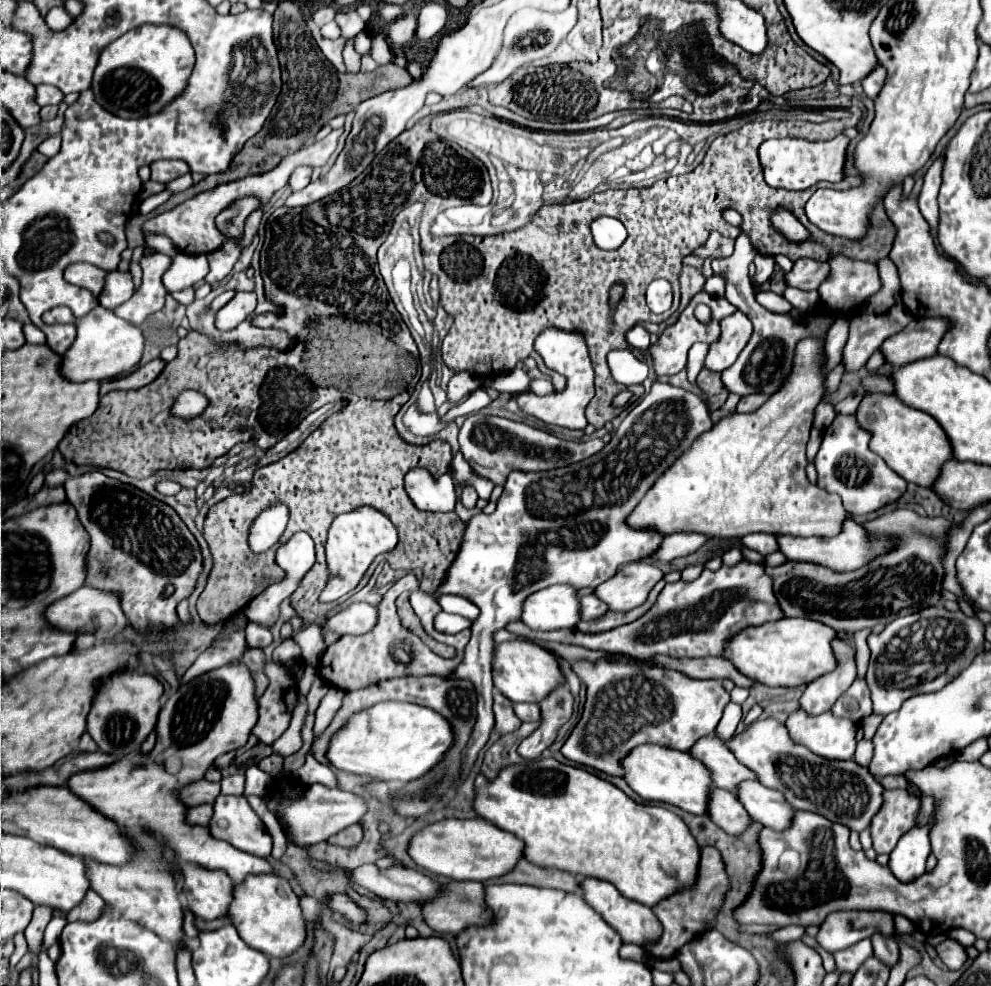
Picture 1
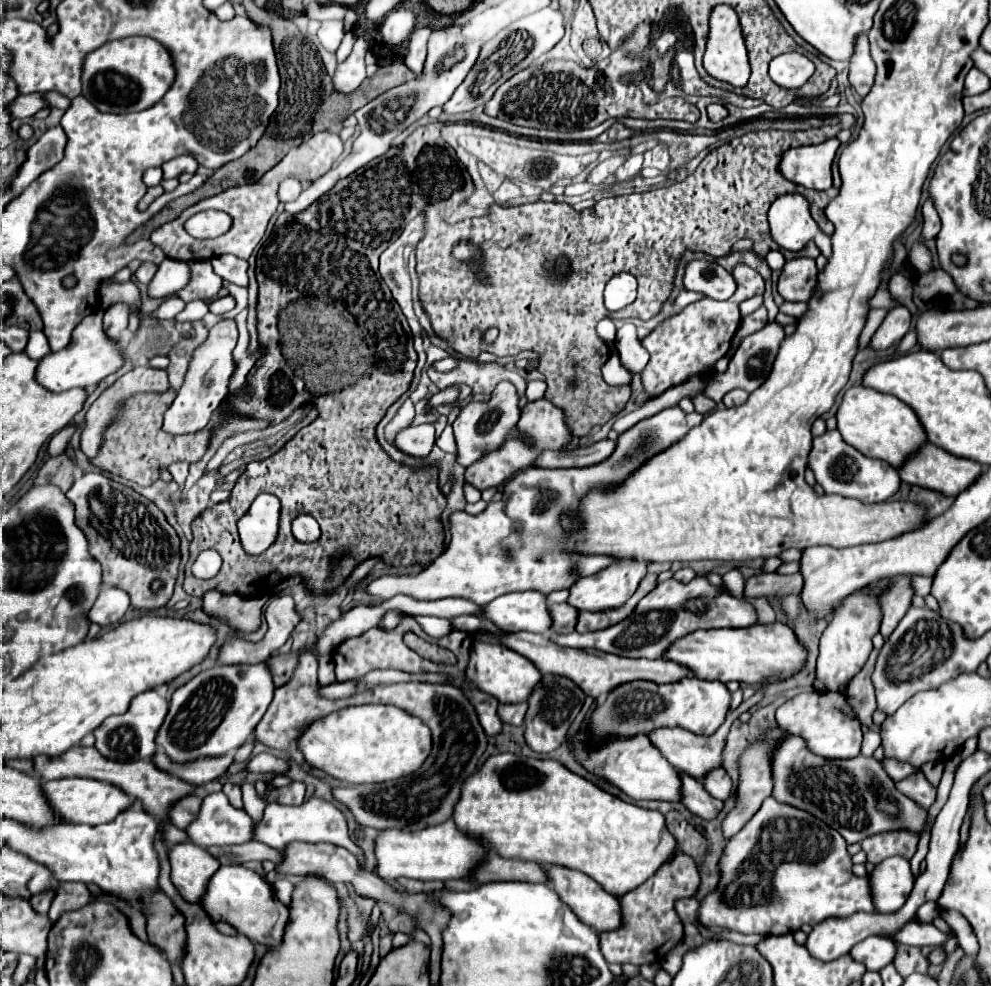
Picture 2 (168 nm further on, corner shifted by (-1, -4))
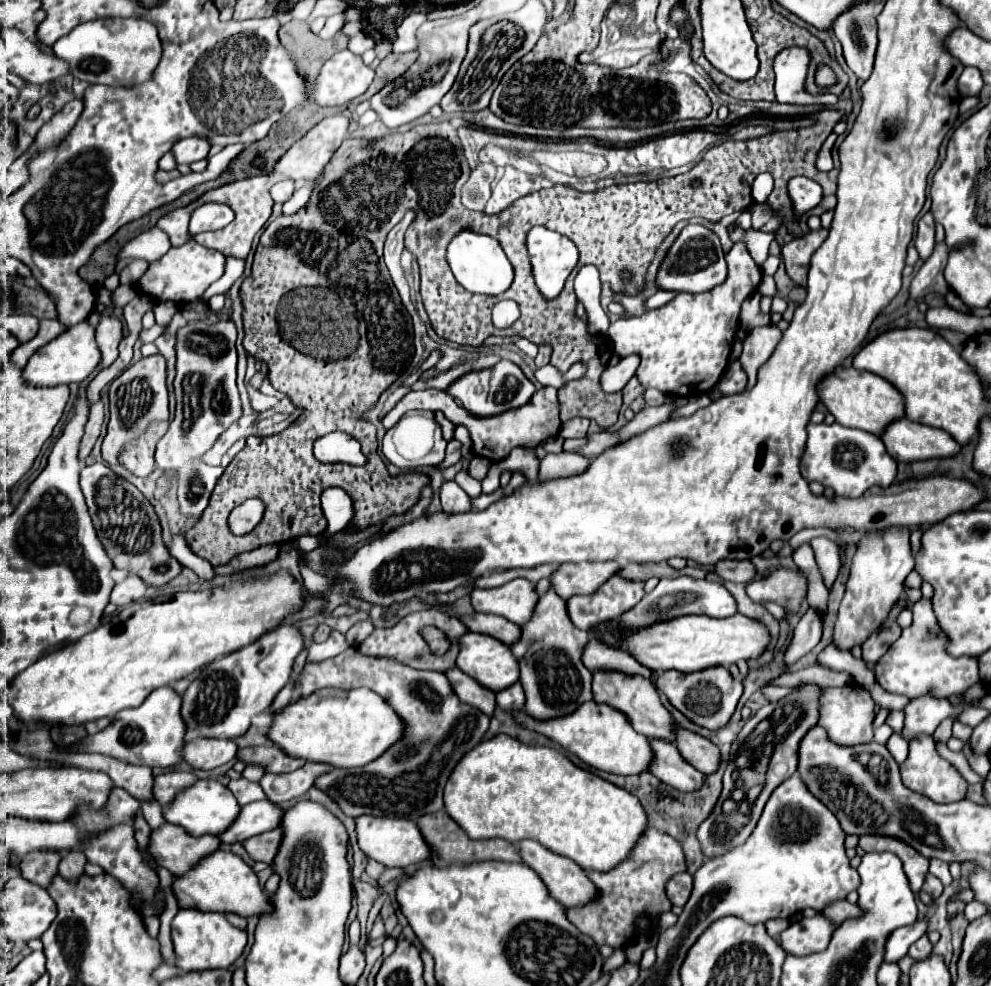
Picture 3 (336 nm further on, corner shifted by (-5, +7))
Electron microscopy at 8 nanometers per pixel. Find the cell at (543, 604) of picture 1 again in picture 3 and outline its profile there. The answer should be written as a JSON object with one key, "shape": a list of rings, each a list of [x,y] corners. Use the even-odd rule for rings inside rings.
{"shape":[[[514,579],[492,589],[472,589],[470,601],[478,613],[500,615],[516,625],[522,625],[530,619],[530,611],[534,609],[538,595],[534,591],[534,583],[528,579]]]}

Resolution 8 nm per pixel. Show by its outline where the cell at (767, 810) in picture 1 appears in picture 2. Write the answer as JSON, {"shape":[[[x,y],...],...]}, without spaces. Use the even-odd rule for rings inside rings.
{"shape":[[[714,770],[712,778],[706,778],[706,782],[702,784],[706,786],[706,790],[710,790],[710,794],[714,794],[714,798],[722,802],[726,802],[736,794],[732,788],[732,778],[726,774],[726,770]]]}

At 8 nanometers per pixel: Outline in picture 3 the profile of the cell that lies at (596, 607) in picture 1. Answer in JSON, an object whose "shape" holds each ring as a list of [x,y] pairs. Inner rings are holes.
{"shape":[[[554,591],[540,595],[530,621],[520,631],[520,639],[510,645],[510,651],[520,665],[520,683],[526,693],[524,709],[528,715],[534,715],[534,719],[550,719],[550,715],[566,715],[566,711],[574,711],[574,707],[592,699],[592,673],[580,659],[590,637],[570,623],[564,599],[558,599]]]}

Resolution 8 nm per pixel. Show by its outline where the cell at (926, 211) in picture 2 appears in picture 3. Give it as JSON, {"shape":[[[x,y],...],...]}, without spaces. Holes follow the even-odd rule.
{"shape":[[[926,213],[920,221],[918,221],[918,229],[916,229],[916,241],[914,241],[920,259],[926,261],[932,251],[934,251],[934,217],[930,213]]]}

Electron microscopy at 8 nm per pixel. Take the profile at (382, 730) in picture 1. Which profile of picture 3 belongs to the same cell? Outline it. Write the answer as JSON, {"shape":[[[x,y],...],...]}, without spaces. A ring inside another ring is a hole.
{"shape":[[[318,689],[308,697],[294,699],[282,711],[268,711],[272,725],[268,739],[290,757],[326,763],[332,767],[362,767],[374,761],[386,747],[402,739],[402,719],[370,689]]]}

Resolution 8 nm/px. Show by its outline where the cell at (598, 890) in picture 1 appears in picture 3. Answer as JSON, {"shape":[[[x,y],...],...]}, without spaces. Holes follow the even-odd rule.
{"shape":[[[522,839],[518,843],[514,843],[516,849],[518,849],[518,855],[522,859],[522,863],[526,863],[530,869],[534,869],[540,879],[544,881],[544,885],[548,887],[548,893],[564,907],[576,907],[576,905],[582,905],[582,903],[588,903],[590,899],[594,899],[594,895],[598,895],[596,887],[590,883],[588,879],[588,873],[578,867],[572,859],[566,859],[566,857],[560,857],[560,855],[554,855],[552,851],[548,851],[546,847],[542,847],[538,841],[534,839]]]}

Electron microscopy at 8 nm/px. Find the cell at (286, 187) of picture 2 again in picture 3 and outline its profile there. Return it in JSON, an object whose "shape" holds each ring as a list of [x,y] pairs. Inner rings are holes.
{"shape":[[[280,181],[270,189],[270,195],[274,199],[274,203],[284,203],[290,199],[290,195],[294,193],[294,183],[292,181]]]}

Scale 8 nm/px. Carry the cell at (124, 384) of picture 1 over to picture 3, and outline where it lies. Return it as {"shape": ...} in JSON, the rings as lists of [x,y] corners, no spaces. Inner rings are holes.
{"shape":[[[162,355],[144,357],[130,365],[110,383],[110,423],[102,443],[102,457],[110,465],[120,465],[124,447],[136,441],[156,421],[168,421],[168,391],[166,391],[166,361]]]}

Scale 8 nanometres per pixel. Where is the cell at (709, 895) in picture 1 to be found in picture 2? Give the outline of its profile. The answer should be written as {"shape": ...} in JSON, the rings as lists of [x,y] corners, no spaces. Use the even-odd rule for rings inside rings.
{"shape":[[[678,852],[678,858],[670,862],[670,866],[662,866],[650,882],[644,882],[634,890],[634,894],[626,894],[620,898],[622,908],[626,910],[626,930],[616,932],[602,932],[600,934],[600,946],[606,962],[618,962],[618,964],[656,964],[662,962],[668,952],[682,940],[682,920],[676,912],[676,902],[680,898],[694,898],[696,890],[700,886],[700,874],[694,858],[690,858],[684,852]]]}

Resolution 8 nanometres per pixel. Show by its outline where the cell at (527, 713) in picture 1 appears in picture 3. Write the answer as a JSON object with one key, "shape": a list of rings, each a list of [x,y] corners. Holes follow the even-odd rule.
{"shape":[[[514,683],[496,693],[496,705],[504,711],[522,711],[526,697],[522,695],[522,685]]]}

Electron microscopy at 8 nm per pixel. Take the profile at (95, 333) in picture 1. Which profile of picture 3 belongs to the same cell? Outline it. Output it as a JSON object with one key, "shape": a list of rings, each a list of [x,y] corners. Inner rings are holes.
{"shape":[[[78,323],[52,339],[50,343],[42,345],[22,369],[22,379],[32,387],[56,387],[68,383],[82,383],[86,377],[92,375],[94,367],[98,367],[98,345],[94,339],[94,327],[88,323]]]}

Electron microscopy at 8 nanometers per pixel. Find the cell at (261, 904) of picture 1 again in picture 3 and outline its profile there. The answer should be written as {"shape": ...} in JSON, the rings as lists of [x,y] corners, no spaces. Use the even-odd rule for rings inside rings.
{"shape":[[[216,849],[212,855],[206,855],[184,875],[176,875],[172,881],[172,893],[180,907],[200,909],[200,911],[218,911],[218,913],[236,913],[242,917],[262,915],[270,911],[268,897],[258,885],[256,873],[232,851]]]}

